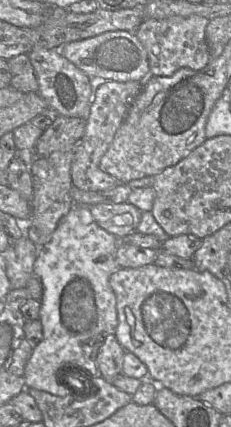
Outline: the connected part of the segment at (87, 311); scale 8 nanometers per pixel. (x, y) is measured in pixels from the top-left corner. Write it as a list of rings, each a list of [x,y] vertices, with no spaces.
[[[74,204],[60,220],[48,242],[39,247],[34,275],[41,280],[44,287],[39,313],[43,339],[34,346],[25,366],[25,389],[37,389],[59,397],[72,393],[83,394],[74,391],[65,383],[67,374],[75,371],[81,379],[86,379],[89,375],[99,378],[101,375],[97,367],[98,350],[107,335],[115,334],[118,325],[116,295],[109,278],[120,268],[116,258],[119,240],[95,222],[88,206]]]

